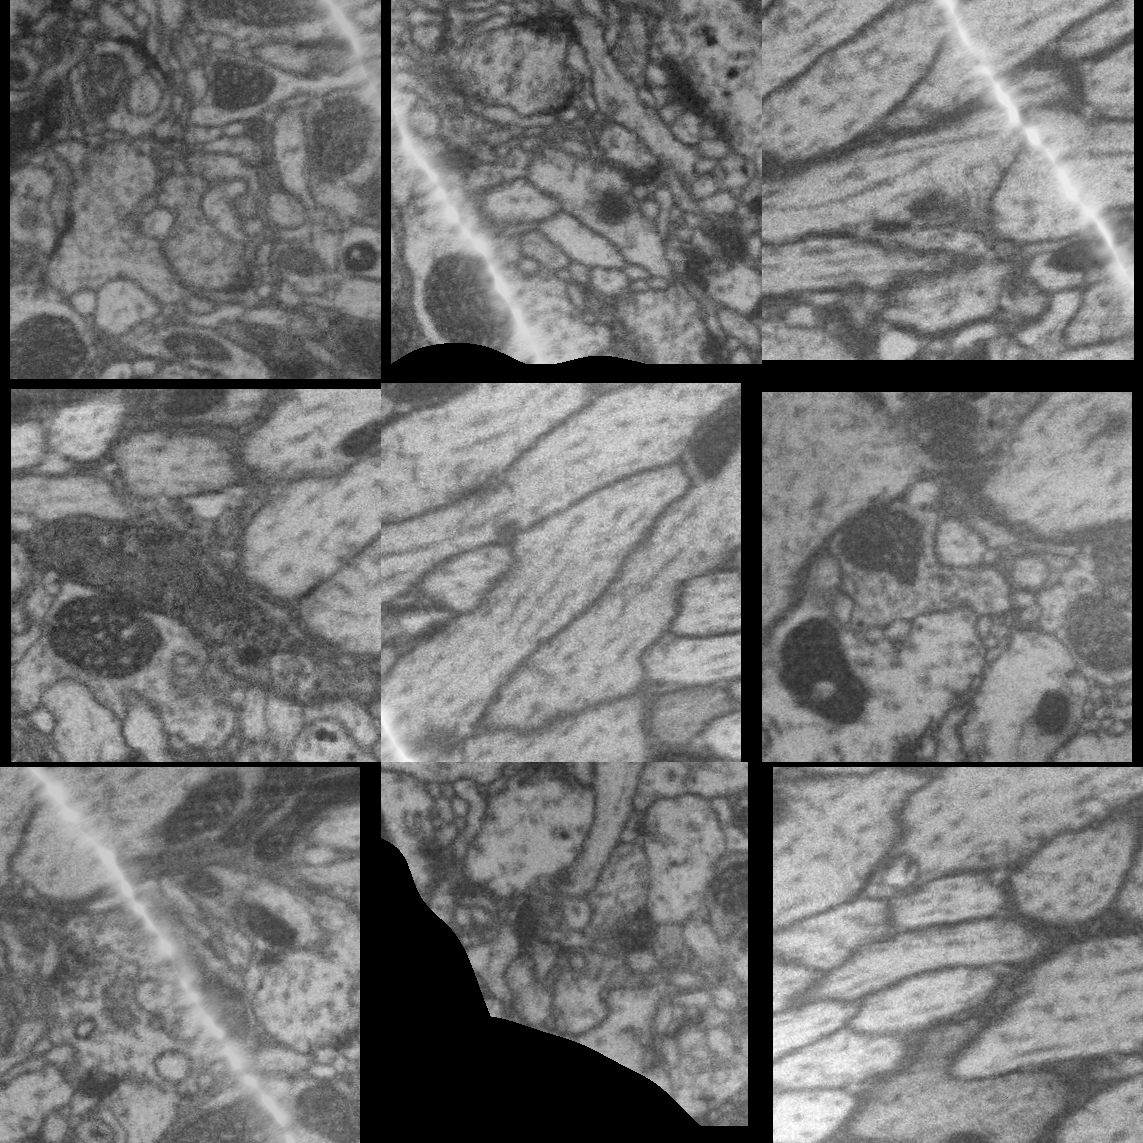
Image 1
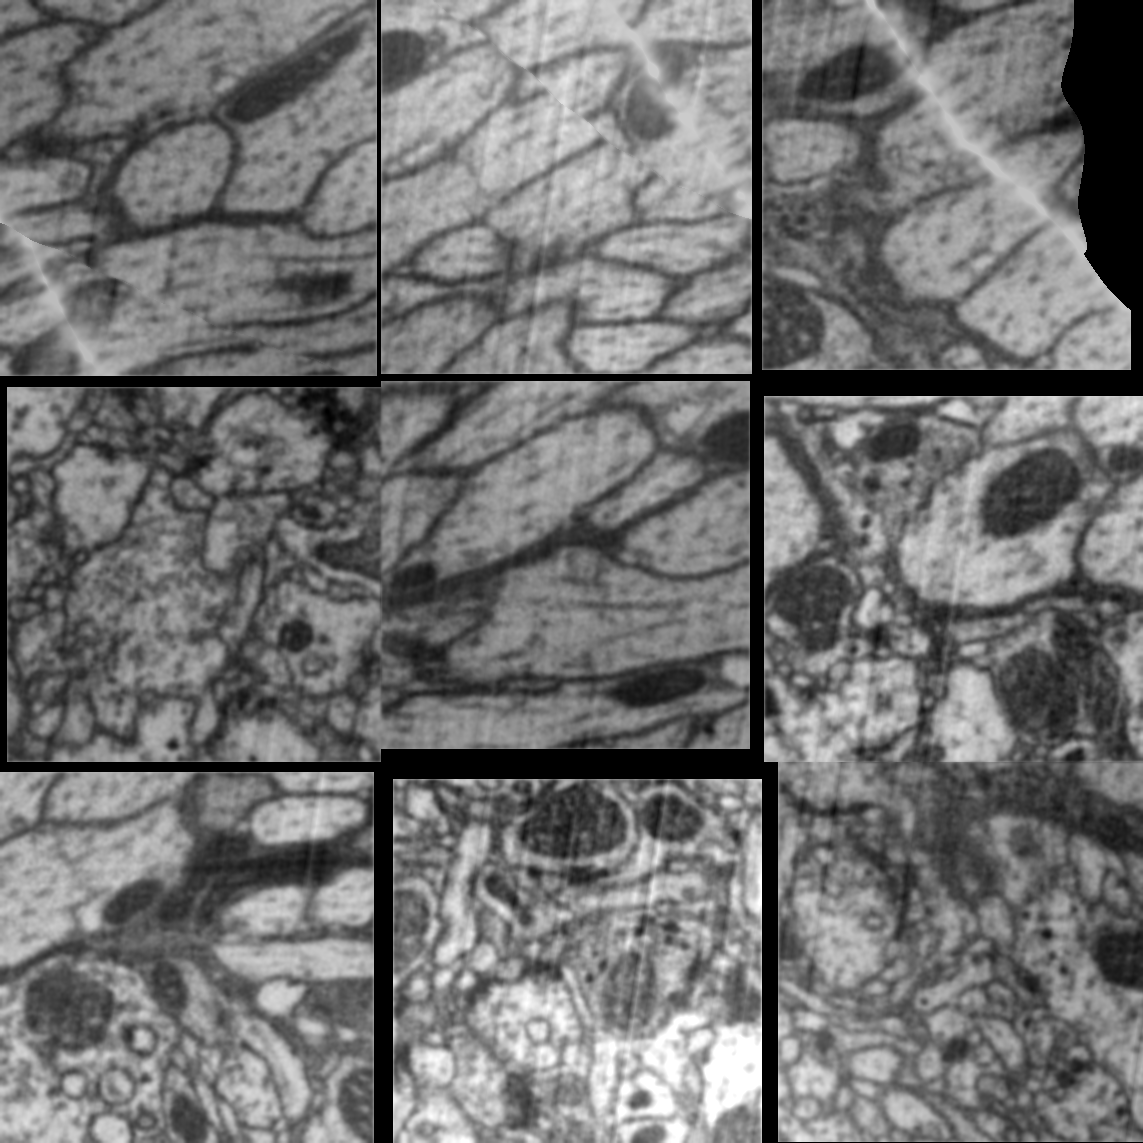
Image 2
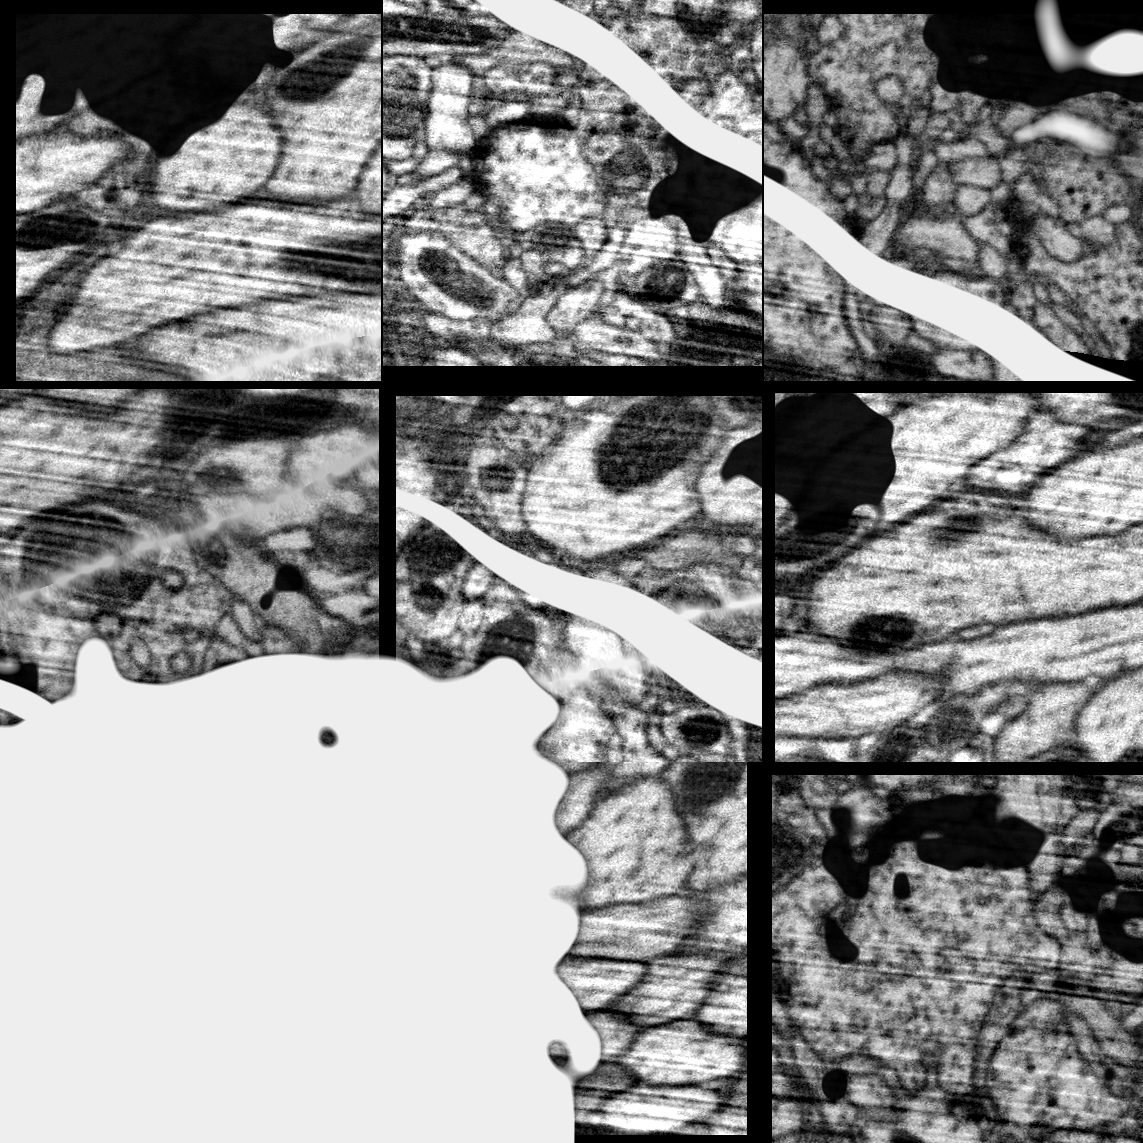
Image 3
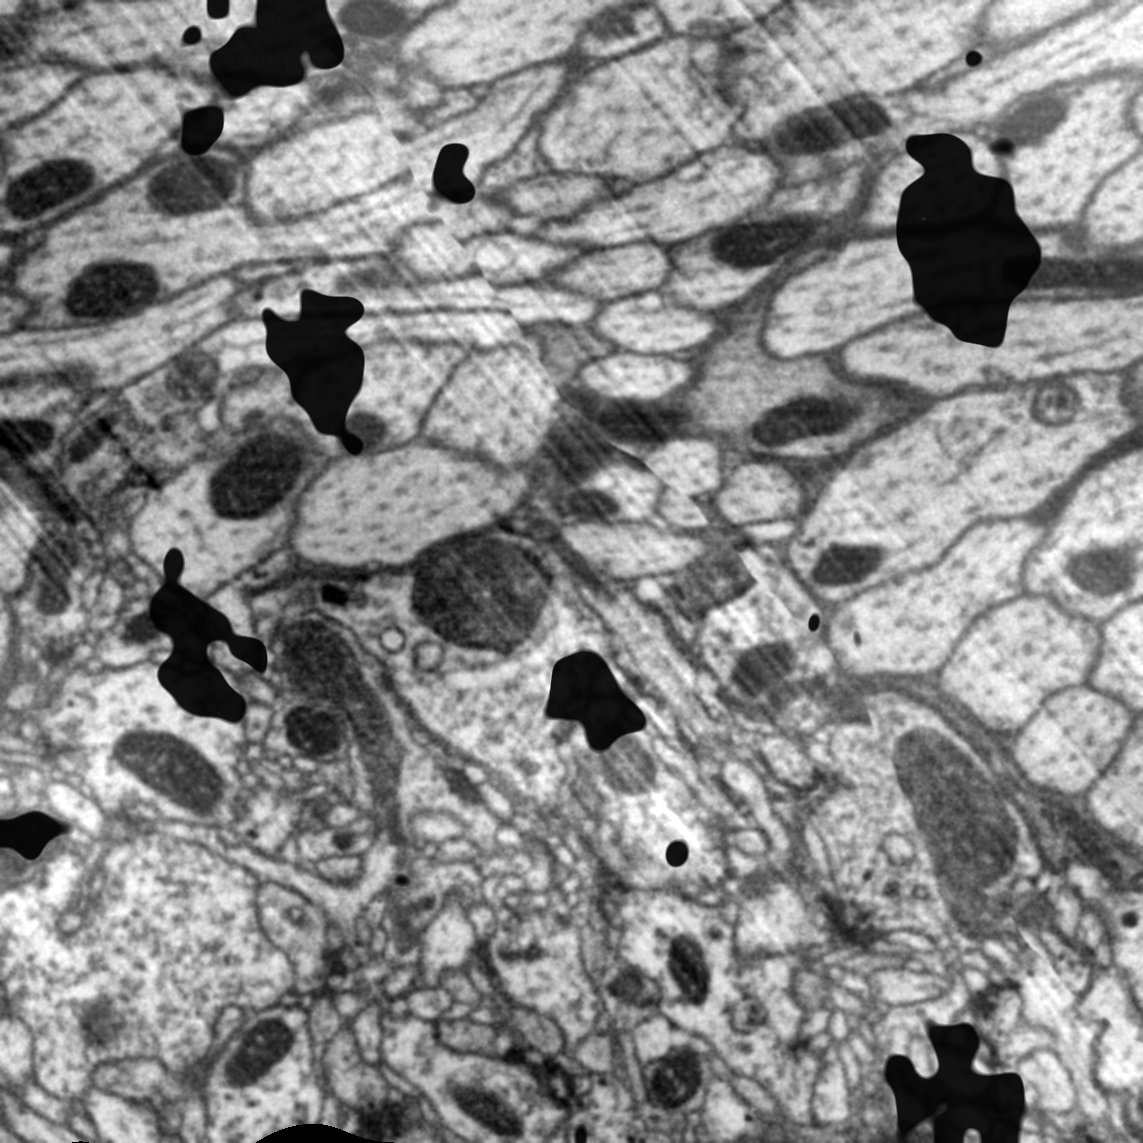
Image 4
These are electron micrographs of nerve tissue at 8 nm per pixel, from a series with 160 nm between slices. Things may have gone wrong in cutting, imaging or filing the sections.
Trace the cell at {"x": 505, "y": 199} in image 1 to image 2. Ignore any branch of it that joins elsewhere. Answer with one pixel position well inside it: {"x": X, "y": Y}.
{"x": 878, "y": 1064}

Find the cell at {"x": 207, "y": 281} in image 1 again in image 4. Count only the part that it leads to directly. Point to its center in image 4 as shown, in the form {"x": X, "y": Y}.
{"x": 462, "y": 1035}

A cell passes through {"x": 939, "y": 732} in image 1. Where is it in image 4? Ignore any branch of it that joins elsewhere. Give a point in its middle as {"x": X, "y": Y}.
{"x": 174, "y": 937}

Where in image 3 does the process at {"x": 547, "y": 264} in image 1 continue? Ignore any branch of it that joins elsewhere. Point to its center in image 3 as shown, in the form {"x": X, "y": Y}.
{"x": 892, "y": 321}

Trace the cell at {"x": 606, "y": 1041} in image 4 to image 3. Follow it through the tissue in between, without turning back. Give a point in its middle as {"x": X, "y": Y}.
{"x": 592, "y": 232}

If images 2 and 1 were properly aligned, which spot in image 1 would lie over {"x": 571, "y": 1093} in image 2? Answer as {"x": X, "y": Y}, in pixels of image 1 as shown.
{"x": 280, "y": 255}

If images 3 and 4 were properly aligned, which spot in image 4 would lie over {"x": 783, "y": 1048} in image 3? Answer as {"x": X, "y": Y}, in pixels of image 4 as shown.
{"x": 13, "y": 1047}

